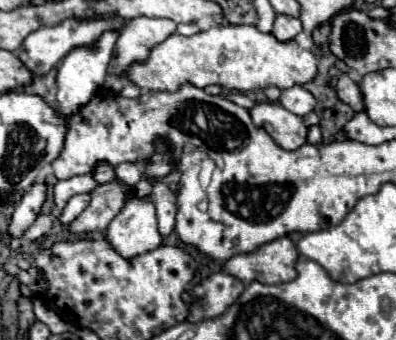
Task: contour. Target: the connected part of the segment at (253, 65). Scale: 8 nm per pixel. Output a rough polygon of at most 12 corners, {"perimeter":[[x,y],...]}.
{"perimeter":[[255,26],[171,34],[129,80],[143,92],[287,90],[317,56]]}

